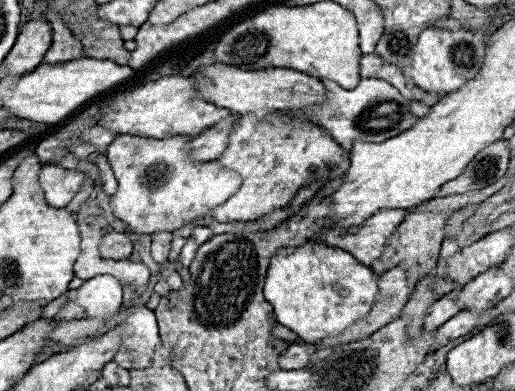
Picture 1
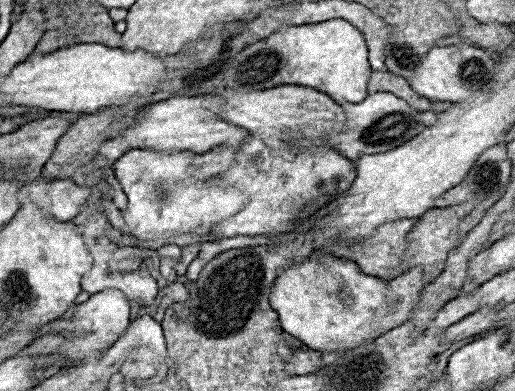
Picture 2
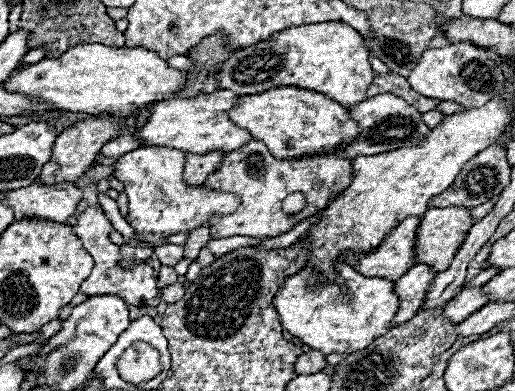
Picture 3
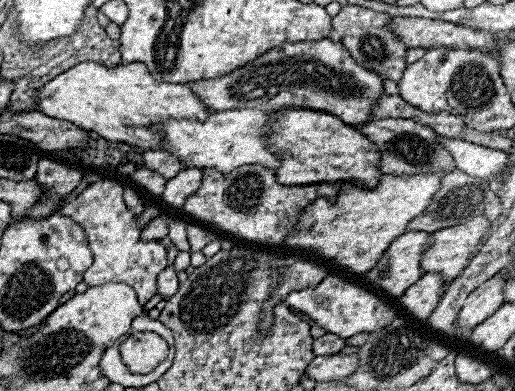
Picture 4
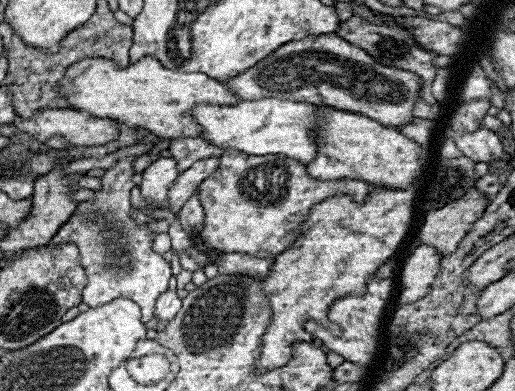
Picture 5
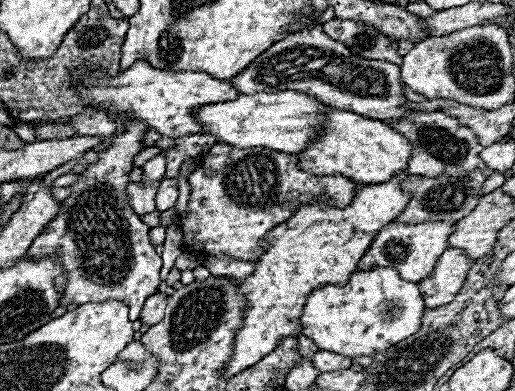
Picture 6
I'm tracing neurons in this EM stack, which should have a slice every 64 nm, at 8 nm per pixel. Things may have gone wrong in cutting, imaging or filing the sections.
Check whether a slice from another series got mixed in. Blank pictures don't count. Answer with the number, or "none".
none

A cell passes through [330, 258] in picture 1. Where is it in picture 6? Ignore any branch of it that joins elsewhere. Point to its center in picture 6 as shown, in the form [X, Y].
[377, 310]

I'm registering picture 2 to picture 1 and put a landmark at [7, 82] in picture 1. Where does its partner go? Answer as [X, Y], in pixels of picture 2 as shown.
[0, 70]

